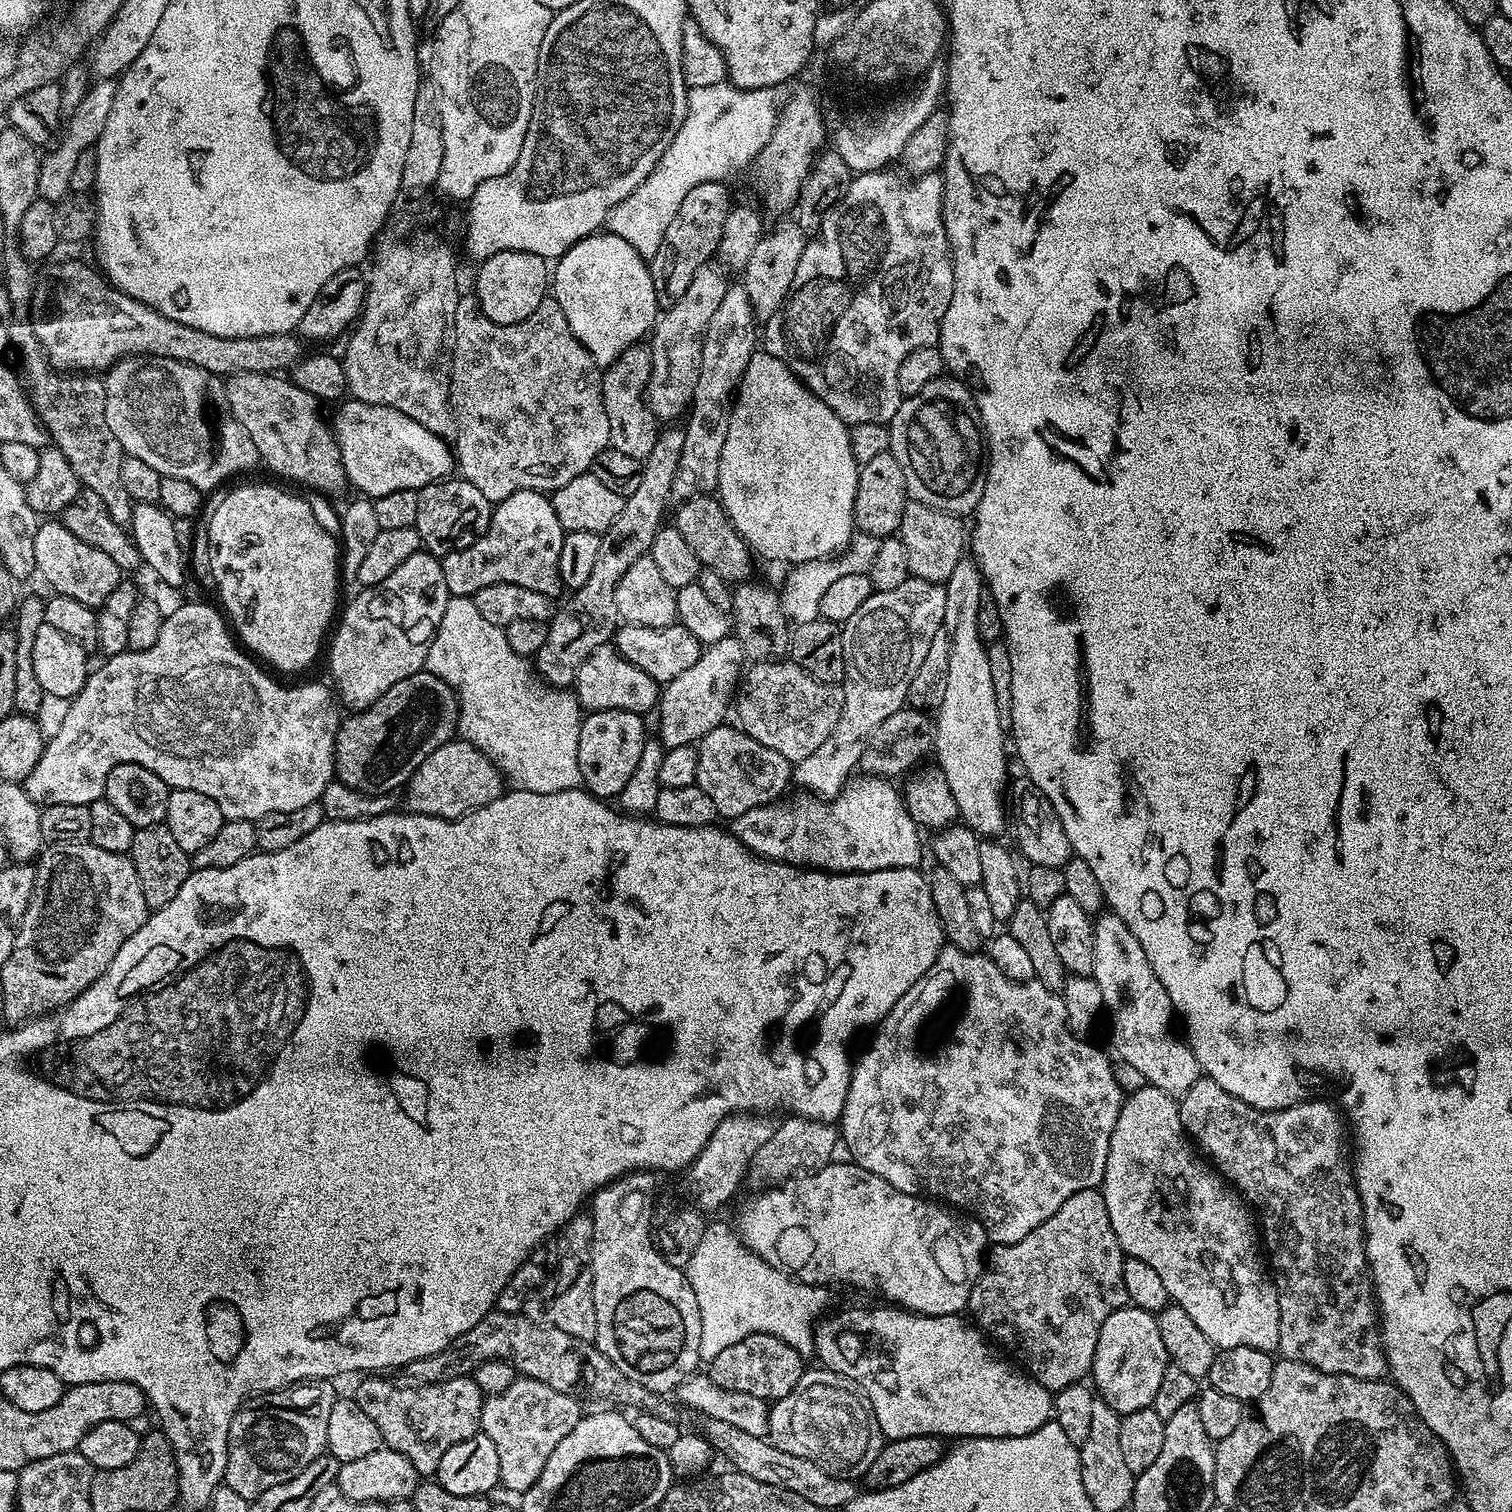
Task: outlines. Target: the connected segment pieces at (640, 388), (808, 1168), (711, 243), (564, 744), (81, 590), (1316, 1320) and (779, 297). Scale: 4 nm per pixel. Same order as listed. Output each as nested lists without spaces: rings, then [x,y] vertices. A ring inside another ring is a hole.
[[[644,342],[638,343],[630,350],[623,352],[614,363],[607,365],[602,372],[602,398],[606,406],[606,418],[610,418],[609,445],[622,450],[622,454],[630,454],[630,458],[638,458],[641,462],[650,454],[650,449],[654,446],[658,431],[656,415],[649,410],[646,403],[646,393],[651,377],[652,350]]]
[[[789,1115],[788,1120],[777,1123],[772,1129],[770,1142],[765,1142],[754,1154],[750,1169],[750,1180],[760,1186],[775,1186],[783,1184],[801,1174],[816,1172],[825,1168],[832,1160],[834,1142],[838,1138],[838,1128],[835,1123],[823,1124],[805,1116]]]
[[[711,180],[702,182],[702,186],[694,186],[686,198],[674,209],[670,222],[665,224],[662,234],[662,246],[658,246],[658,254],[650,257],[650,267],[654,278],[654,294],[658,298],[661,309],[671,308],[682,294],[694,282],[694,274],[705,267],[708,260],[717,255],[722,230],[726,226],[728,213],[734,207],[734,199],[728,193],[727,183]]]
[[[454,596],[446,602],[446,614],[442,614],[442,622],[430,642],[424,668],[456,689],[456,697],[460,699],[459,739],[470,742],[489,756],[513,789],[554,794],[558,790],[581,787],[578,734],[582,709],[575,691],[537,682],[533,665],[513,648],[507,631],[494,626],[494,622],[486,622],[486,618],[478,614],[478,606],[474,606],[471,596]]]
[[[56,518],[45,519],[38,526],[38,534],[34,534],[34,562],[38,576],[52,587],[53,593],[66,594],[66,598],[74,598],[95,609],[110,598],[110,590],[114,590],[122,578],[119,566],[107,554],[74,538]]]
[[[1201,1075],[1200,1079],[1194,1082],[1194,1086],[1190,1086],[1190,1090],[1186,1090],[1186,1094],[1179,1097],[1178,1103],[1180,1105],[1180,1121],[1193,1145],[1198,1146],[1199,1151],[1207,1157],[1212,1167],[1228,1181],[1229,1185],[1237,1188],[1241,1197],[1249,1205],[1255,1208],[1256,1204],[1258,1228],[1262,1233],[1266,1260],[1270,1265],[1271,1275],[1274,1277],[1278,1310],[1280,1311],[1280,1321],[1278,1322],[1279,1355],[1286,1360],[1314,1366],[1326,1374],[1346,1374],[1350,1378],[1358,1378],[1359,1380],[1385,1379],[1389,1375],[1388,1359],[1384,1356],[1384,1349],[1377,1333],[1375,1331],[1368,1332],[1371,1328],[1377,1327],[1378,1305],[1372,1290],[1372,1277],[1368,1274],[1368,1259],[1364,1256],[1364,1215],[1362,1214],[1360,1195],[1356,1189],[1356,1177],[1352,1175],[1350,1140],[1346,1135],[1346,1128],[1342,1123],[1342,1116],[1337,1105],[1332,1102],[1327,1104],[1324,1098],[1313,1098],[1303,1100],[1301,1104],[1295,1104],[1289,1108],[1275,1108],[1273,1112],[1262,1112],[1259,1108],[1234,1098],[1234,1094],[1226,1094],[1226,1090],[1222,1090],[1222,1086],[1218,1086],[1218,1082],[1214,1082],[1205,1075]]]
[[[780,218],[772,229],[761,235],[758,246],[754,246],[754,254],[750,254],[750,262],[742,269],[742,283],[750,298],[750,306],[754,310],[757,321],[767,322],[771,316],[784,305],[790,286],[794,282],[794,270],[798,270],[798,262],[802,262],[802,254],[806,243],[806,233],[792,218]]]

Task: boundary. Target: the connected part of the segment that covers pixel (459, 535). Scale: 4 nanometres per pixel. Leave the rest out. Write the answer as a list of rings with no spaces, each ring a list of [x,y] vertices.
[[[445,478],[435,484],[427,484],[418,491],[415,529],[421,545],[437,558],[450,554],[455,548],[464,547],[488,528],[493,507],[493,501],[482,498],[478,486],[463,478]]]

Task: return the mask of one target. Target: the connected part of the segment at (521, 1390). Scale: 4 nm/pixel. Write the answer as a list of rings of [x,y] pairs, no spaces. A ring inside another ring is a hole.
[[[517,1378],[497,1396],[485,1399],[480,1426],[483,1435],[494,1442],[494,1450],[498,1450],[498,1470],[503,1487],[522,1494],[538,1482],[538,1474],[542,1474],[546,1458],[554,1454],[554,1446],[578,1426],[582,1409],[576,1399],[575,1395],[546,1386],[546,1382],[527,1378]]]

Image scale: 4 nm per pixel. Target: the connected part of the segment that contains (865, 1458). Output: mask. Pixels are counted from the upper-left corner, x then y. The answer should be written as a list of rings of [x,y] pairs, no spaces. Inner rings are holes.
[[[816,1366],[813,1372],[806,1370],[798,1378],[798,1386],[769,1407],[767,1439],[778,1450],[798,1454],[798,1458],[810,1458],[826,1474],[847,1480],[863,1477],[886,1443],[876,1415],[856,1385],[823,1366]]]

